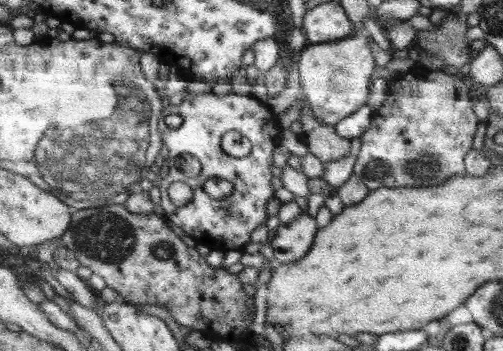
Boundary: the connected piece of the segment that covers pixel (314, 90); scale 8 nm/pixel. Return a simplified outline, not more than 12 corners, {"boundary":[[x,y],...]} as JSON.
{"boundary":[[360,29],[307,43],[301,91],[334,127],[367,105],[371,46]]}

